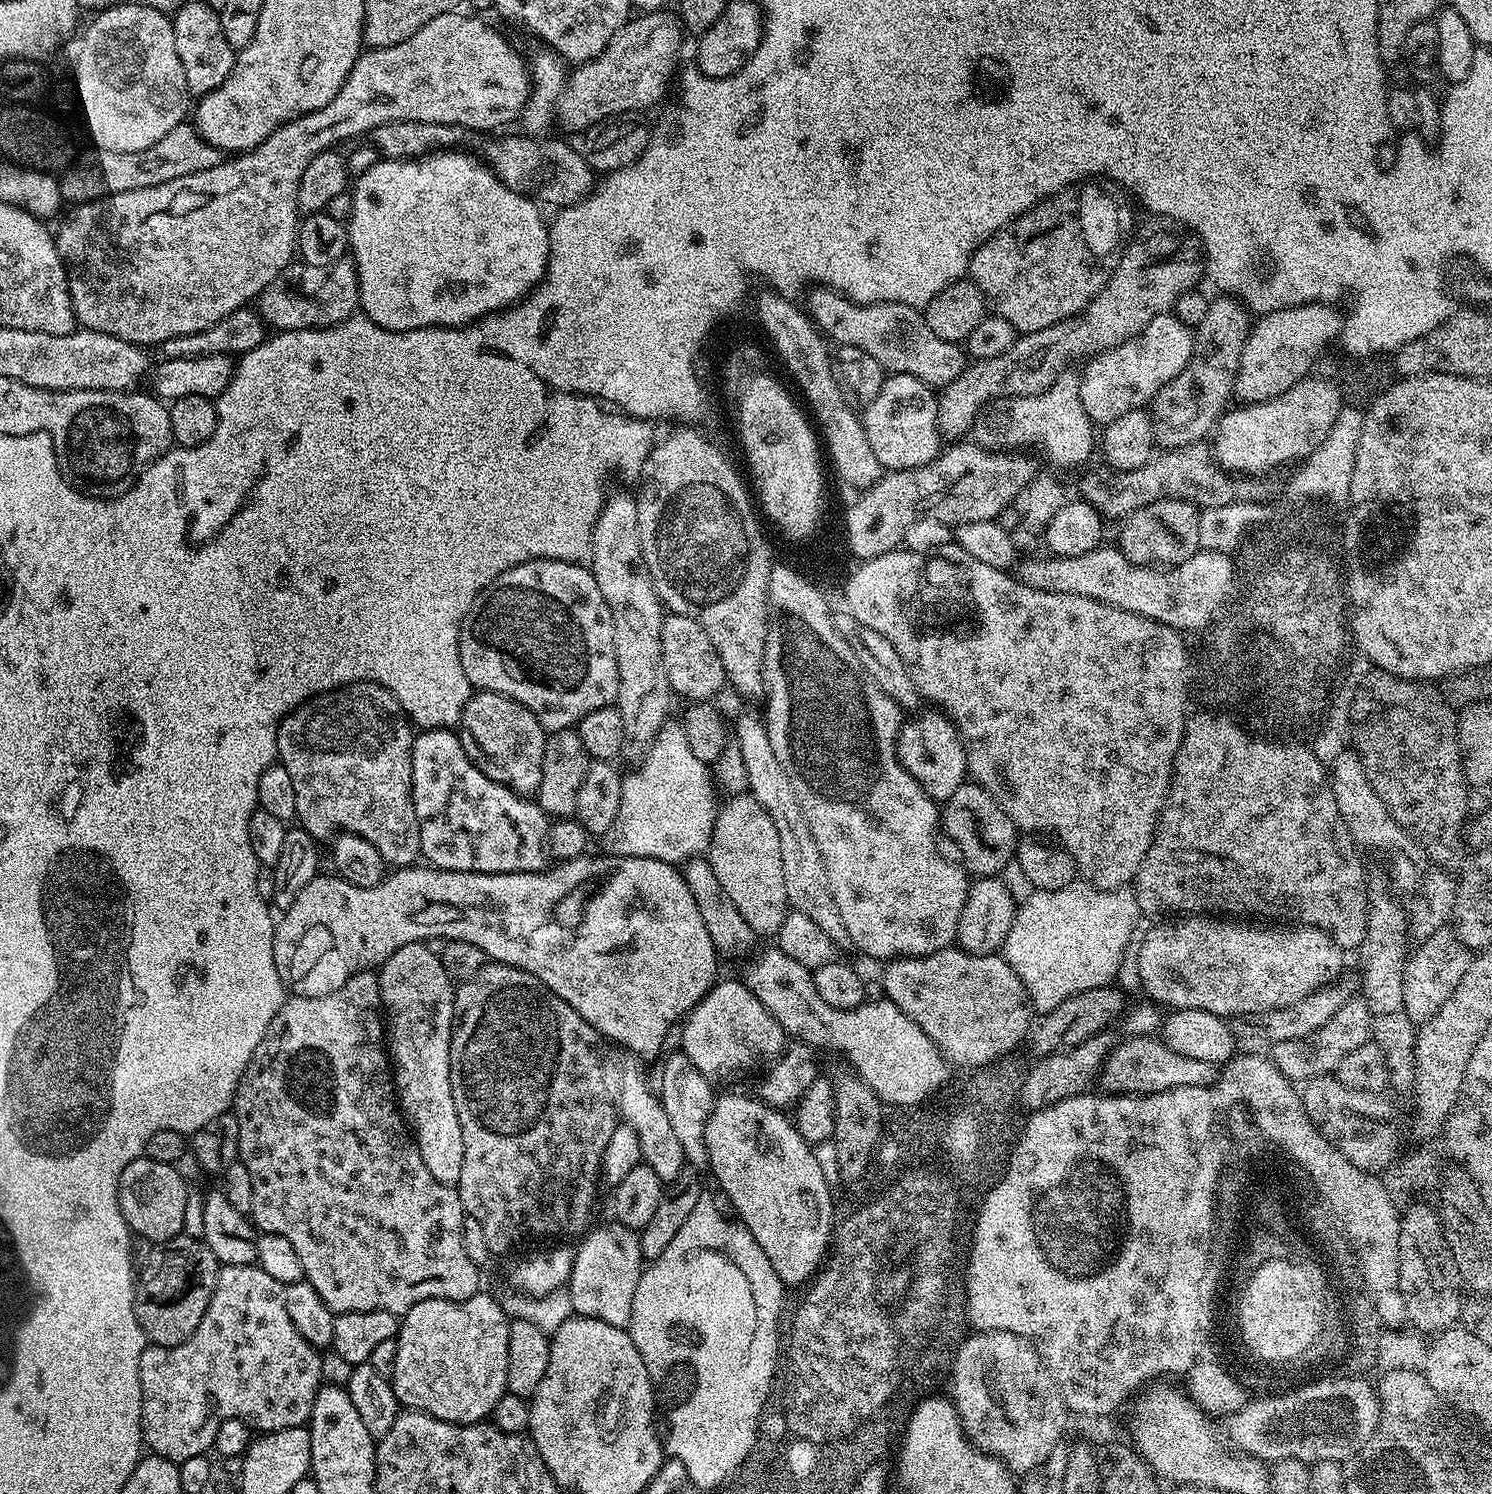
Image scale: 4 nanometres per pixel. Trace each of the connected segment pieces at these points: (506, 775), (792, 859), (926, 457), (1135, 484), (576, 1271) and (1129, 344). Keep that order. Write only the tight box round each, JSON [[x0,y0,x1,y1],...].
[[458,691,546,794],[734,710,849,945],[862,374,942,472],[1079,442,1268,522],[566,1222,646,1329],[1079,314,1196,425]]

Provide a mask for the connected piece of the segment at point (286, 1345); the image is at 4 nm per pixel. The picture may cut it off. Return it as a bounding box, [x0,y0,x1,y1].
[140,1264,323,1465]

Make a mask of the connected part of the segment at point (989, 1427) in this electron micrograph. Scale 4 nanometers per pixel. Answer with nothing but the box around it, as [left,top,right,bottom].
[950,1332,1070,1474]

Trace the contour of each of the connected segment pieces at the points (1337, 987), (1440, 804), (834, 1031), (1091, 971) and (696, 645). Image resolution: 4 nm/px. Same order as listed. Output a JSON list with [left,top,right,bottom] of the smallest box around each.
[[1231,970,1359,1046],[1350,667,1470,870],[742,946,950,1108],[1002,882,1142,1014],[662,614,726,701]]

